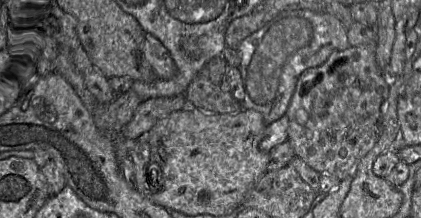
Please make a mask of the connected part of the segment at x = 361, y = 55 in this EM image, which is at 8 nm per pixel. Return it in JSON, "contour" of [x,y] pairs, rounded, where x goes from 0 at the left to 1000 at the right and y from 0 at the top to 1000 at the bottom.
{"contour":[[[895,183],[789,248],[760,303],[713,349],[682,505],[684,633],[701,711],[760,798],[786,798],[815,826],[841,807],[860,725],[888,674],[905,606],[905,537],[924,440],[924,358],[895,298]]]}

